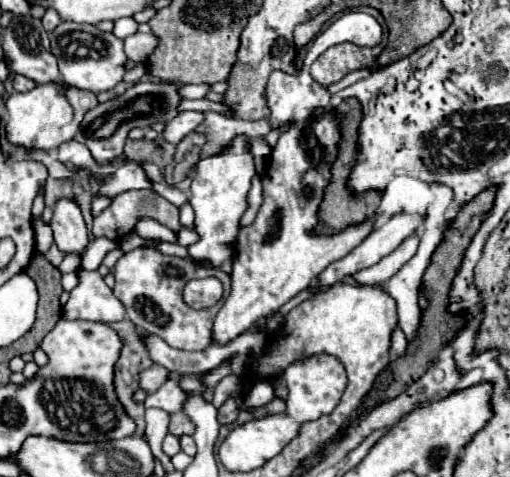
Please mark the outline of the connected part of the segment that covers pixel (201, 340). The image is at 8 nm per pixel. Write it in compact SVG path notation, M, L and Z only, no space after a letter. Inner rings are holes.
M136 248L132 252L126 252L116 268L116 286L114 286L114 296L124 304L126 308L126 318L134 322L140 330L152 332L160 336L166 344L172 348L180 350L204 350L212 346L212 320L216 312L222 308L224 300L230 294L230 276L222 270L212 270L212 268L196 268L192 262L176 258L176 256L166 256L158 252L156 248ZM214 276L222 282L224 286L224 296L222 300L212 306L210 310L194 310L188 308L182 300L182 288L184 282L192 278L206 278Z

